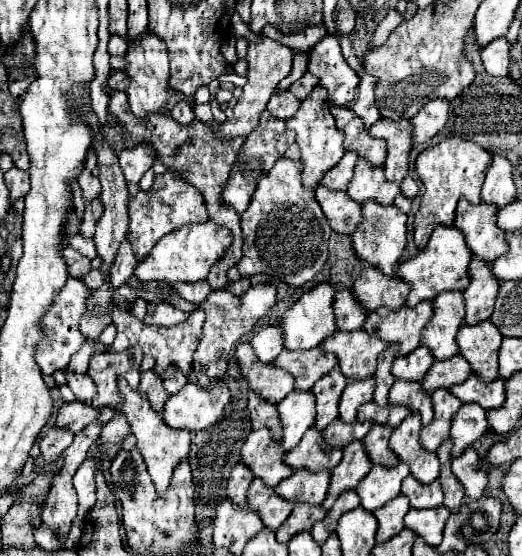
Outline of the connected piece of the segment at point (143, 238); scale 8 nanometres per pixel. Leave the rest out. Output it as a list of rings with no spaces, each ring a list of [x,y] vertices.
[[[166,171],[164,175],[154,179],[150,191],[138,191],[134,197],[130,197],[130,229],[126,239],[132,245],[134,257],[142,261],[164,235],[176,231],[182,225],[206,221],[208,214],[202,193],[176,173]]]

